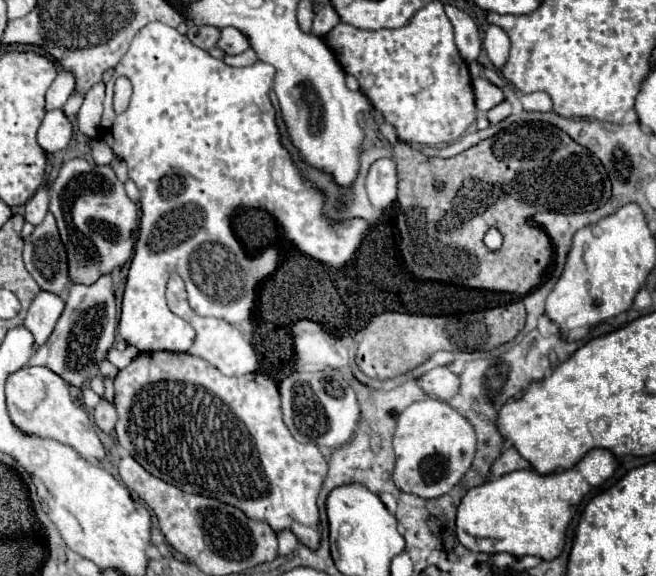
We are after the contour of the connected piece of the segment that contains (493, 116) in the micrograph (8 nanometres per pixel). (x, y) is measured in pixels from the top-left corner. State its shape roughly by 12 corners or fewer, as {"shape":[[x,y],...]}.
{"shape":[[499,103],[487,111],[491,125],[511,115],[511,103]]}

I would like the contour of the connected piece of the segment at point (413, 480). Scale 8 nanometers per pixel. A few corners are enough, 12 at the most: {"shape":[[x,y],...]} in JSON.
{"shape":[[427,397],[399,415],[395,487],[449,493],[471,467],[475,431]]}

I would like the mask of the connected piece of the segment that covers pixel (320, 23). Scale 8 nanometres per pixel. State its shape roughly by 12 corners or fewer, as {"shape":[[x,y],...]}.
{"shape":[[331,5],[315,13],[311,33],[327,35],[337,23],[339,15]]}

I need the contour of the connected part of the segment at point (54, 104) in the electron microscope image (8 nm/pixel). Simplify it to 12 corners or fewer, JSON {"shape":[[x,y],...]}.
{"shape":[[61,69],[47,91],[47,111],[61,109],[75,89],[73,73]]}

